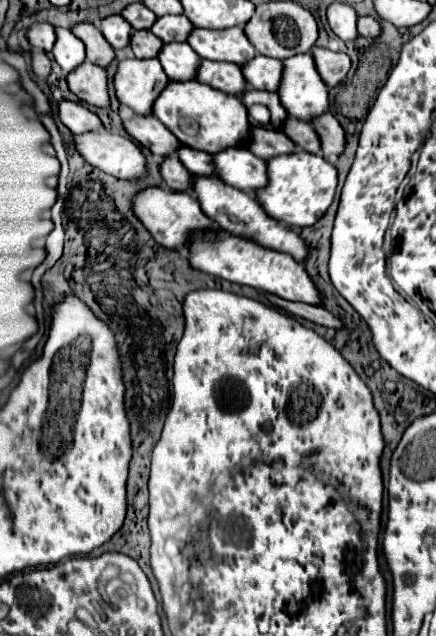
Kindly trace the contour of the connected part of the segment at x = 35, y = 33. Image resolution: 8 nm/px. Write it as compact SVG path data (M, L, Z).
M36 24L28 30L26 36L32 46L42 48L44 52L50 52L56 42L56 32L54 32L54 26L50 26L50 24Z

